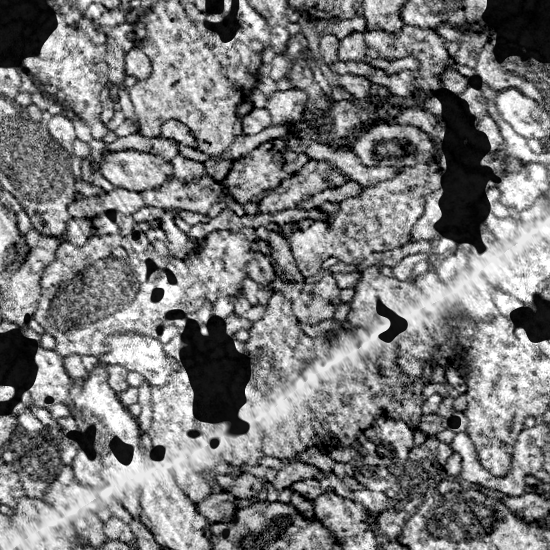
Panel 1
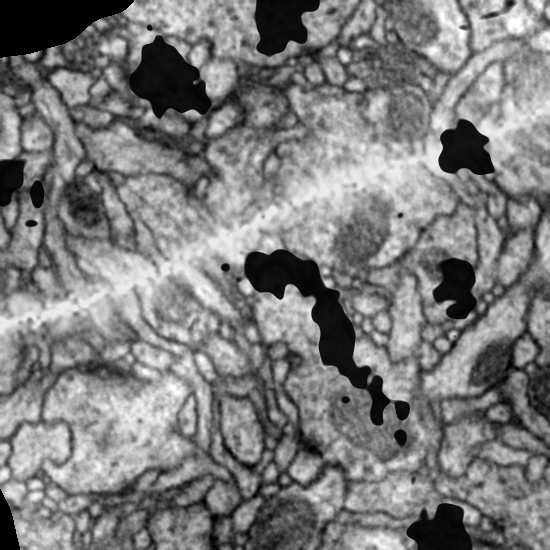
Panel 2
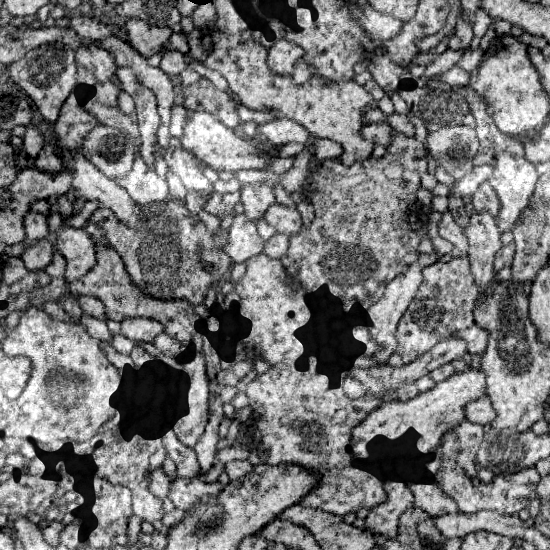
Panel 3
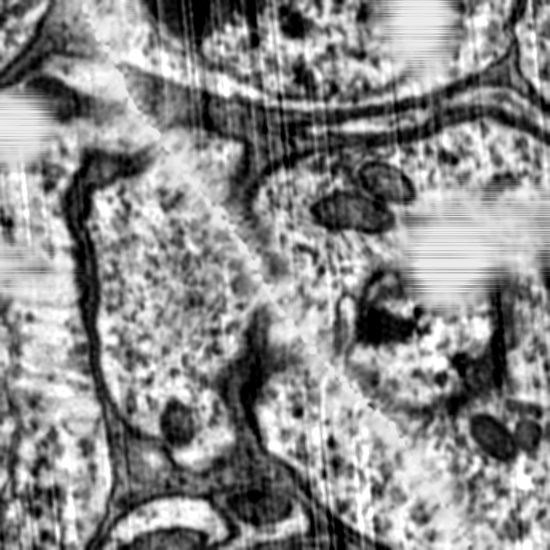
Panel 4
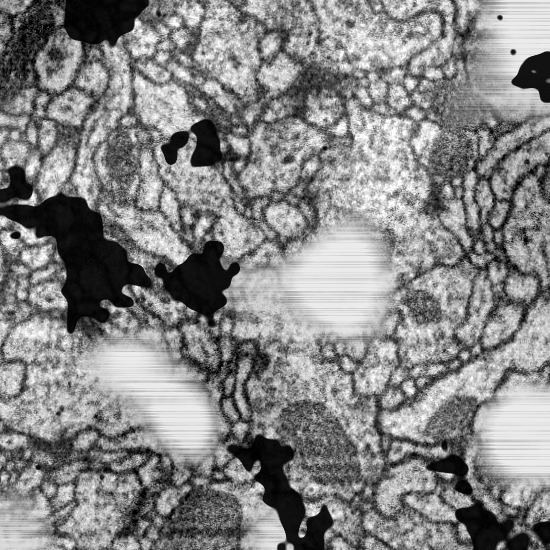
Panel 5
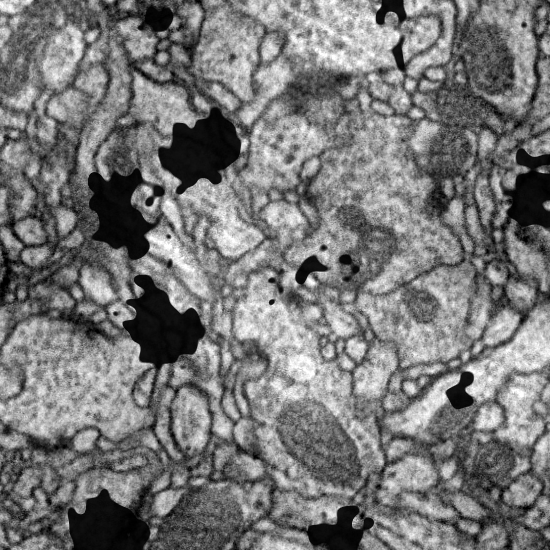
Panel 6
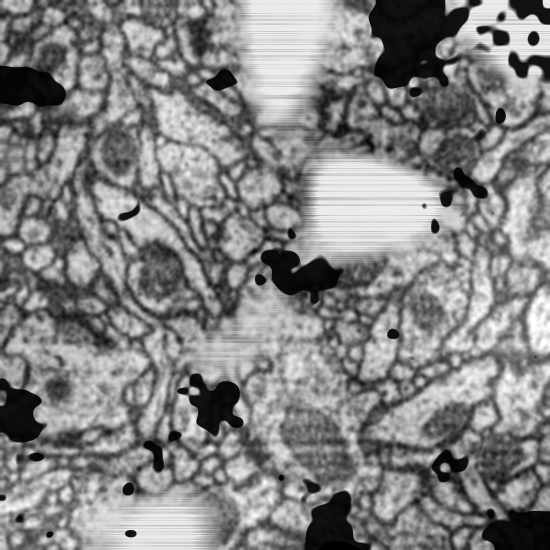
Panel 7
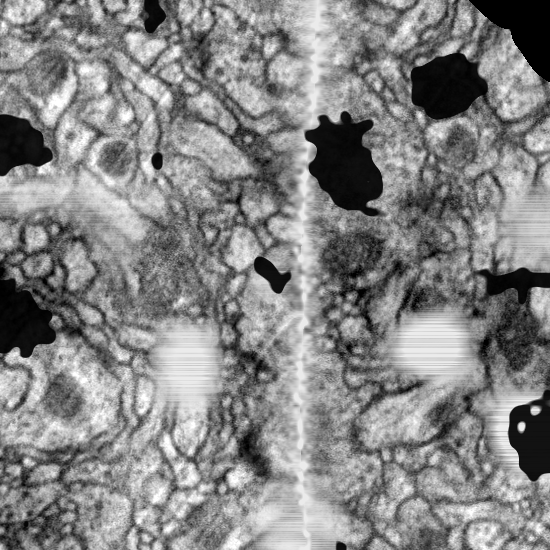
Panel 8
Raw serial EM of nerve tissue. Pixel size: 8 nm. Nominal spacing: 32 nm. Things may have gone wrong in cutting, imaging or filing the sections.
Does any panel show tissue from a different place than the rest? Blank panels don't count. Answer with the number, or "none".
4

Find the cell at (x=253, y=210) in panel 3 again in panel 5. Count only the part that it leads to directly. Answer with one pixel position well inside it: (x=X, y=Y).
(x=278, y=149)

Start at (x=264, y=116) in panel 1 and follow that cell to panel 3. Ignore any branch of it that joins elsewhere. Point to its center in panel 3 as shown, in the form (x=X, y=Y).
(x=140, y=330)

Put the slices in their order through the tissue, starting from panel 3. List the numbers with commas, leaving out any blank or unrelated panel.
3, 8, 7, 2, 5, 6, 1

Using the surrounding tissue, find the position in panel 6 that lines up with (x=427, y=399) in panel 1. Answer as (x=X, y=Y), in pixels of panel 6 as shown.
(x=377, y=111)

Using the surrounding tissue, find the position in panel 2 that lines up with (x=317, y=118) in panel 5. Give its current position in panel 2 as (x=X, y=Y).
(x=264, y=116)

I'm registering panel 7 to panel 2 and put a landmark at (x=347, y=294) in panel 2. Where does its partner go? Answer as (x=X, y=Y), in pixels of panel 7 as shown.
(x=330, y=314)

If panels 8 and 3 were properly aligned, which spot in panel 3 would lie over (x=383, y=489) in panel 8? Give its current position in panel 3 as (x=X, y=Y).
(x=383, y=499)

